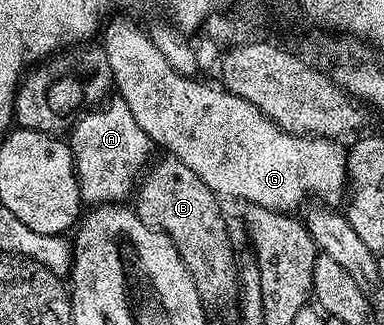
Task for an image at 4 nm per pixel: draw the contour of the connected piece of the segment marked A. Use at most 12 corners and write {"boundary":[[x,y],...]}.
{"boundary":[[124,100],[69,128],[86,205],[129,200],[156,144]]}

